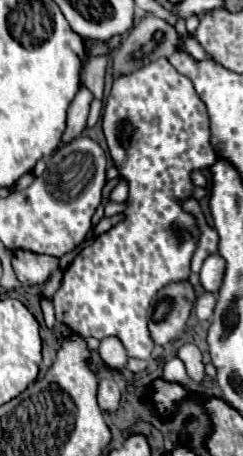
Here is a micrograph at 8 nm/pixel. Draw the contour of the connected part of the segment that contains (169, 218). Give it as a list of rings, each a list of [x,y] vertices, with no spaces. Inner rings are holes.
[[[158,59],[150,63],[146,69],[136,71],[134,75],[122,75],[114,81],[112,93],[108,95],[104,107],[104,135],[110,147],[110,155],[120,171],[120,175],[130,183],[128,195],[128,209],[124,211],[126,217],[108,233],[100,235],[92,245],[84,247],[80,255],[72,261],[66,269],[60,289],[54,293],[52,301],[56,307],[58,323],[68,325],[82,337],[118,337],[128,357],[136,359],[150,359],[154,349],[154,341],[148,331],[146,311],[150,299],[162,289],[166,283],[184,281],[190,275],[190,259],[196,249],[198,241],[198,227],[190,213],[180,207],[180,199],[192,195],[192,181],[190,173],[194,169],[208,169],[214,163],[216,153],[210,145],[210,121],[206,113],[206,105],[198,99],[198,93],[192,87],[192,81],[180,75],[168,59]],[[180,229],[192,231],[192,239],[180,241],[176,233]]]

